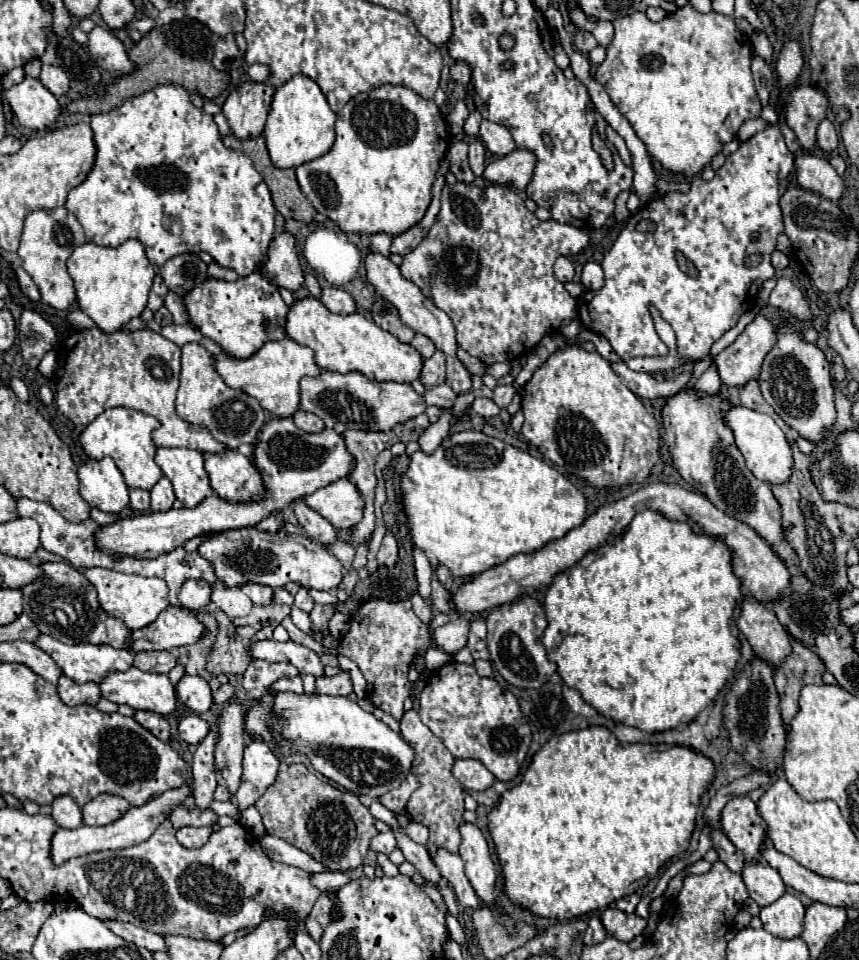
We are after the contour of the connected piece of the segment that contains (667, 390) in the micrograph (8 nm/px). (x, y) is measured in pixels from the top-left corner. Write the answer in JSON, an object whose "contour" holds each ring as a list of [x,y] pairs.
{"contour":[[[623,361],[619,363],[611,363],[613,371],[623,379],[623,383],[641,399],[657,399],[657,397],[669,397],[677,391],[681,391],[685,387],[685,383],[689,383],[689,379],[693,377],[693,371],[683,371],[679,373],[675,379],[671,381],[661,381],[657,383],[649,373],[637,373],[631,371]]]}

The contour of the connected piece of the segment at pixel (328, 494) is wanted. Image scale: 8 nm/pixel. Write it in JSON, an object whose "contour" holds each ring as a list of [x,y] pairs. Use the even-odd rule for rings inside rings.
{"contour":[[[347,477],[305,495],[303,503],[325,517],[335,529],[349,529],[363,517],[363,499]]]}

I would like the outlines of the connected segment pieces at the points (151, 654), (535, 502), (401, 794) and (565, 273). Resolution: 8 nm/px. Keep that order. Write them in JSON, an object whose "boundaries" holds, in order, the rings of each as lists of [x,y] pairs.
{"boundaries":[[[[141,651],[135,655],[133,665],[149,673],[169,673],[177,665],[177,657],[171,651]]],[[[459,431],[459,433],[451,433],[447,439],[443,439],[443,443],[431,453],[423,453],[421,449],[415,451],[409,459],[409,465],[407,465],[407,471],[401,475],[401,505],[403,505],[403,511],[407,515],[407,531],[409,531],[409,537],[413,541],[413,545],[417,549],[421,549],[429,563],[431,563],[431,569],[435,571],[439,565],[445,565],[455,579],[463,579],[463,577],[471,577],[471,575],[477,575],[493,565],[499,565],[503,561],[507,561],[509,557],[517,555],[517,553],[535,553],[539,551],[543,545],[547,545],[549,541],[555,541],[555,539],[561,539],[567,531],[579,527],[583,521],[585,521],[585,515],[587,515],[587,503],[585,503],[585,497],[583,493],[567,479],[563,477],[557,469],[553,469],[549,463],[521,451],[521,449],[515,449],[495,437],[487,437],[479,431]]],[[[407,775],[407,781],[403,781],[403,785],[401,785],[399,789],[387,791],[387,793],[381,797],[381,803],[383,803],[387,809],[391,809],[393,813],[405,813],[405,815],[407,815],[405,805],[407,805],[407,801],[409,801],[409,795],[411,795],[417,787],[419,787],[419,783],[417,783],[415,775]]],[[[559,257],[559,259],[555,261],[555,277],[557,277],[561,283],[567,283],[567,281],[573,281],[573,275],[575,275],[573,263],[571,263],[567,257]]]]}

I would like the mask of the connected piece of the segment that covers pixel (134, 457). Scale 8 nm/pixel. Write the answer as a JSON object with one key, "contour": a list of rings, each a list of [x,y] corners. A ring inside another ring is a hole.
{"contour":[[[113,407],[113,409],[105,409],[93,423],[85,427],[85,431],[79,437],[79,443],[85,455],[89,455],[91,459],[99,461],[103,457],[111,457],[129,487],[151,489],[163,477],[161,469],[153,461],[157,447],[151,439],[151,431],[157,427],[159,427],[159,421],[151,415],[139,413],[135,409],[127,409],[127,407]]]}

